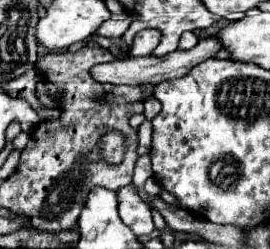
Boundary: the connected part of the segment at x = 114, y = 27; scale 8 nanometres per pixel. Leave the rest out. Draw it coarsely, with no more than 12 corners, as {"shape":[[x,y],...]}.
{"shape":[[112,16],[96,36],[122,38],[134,16]]}

